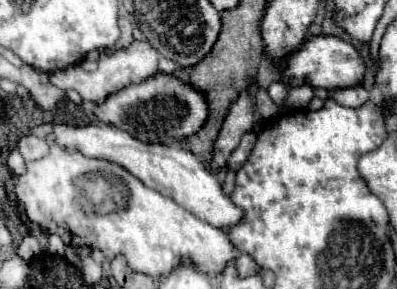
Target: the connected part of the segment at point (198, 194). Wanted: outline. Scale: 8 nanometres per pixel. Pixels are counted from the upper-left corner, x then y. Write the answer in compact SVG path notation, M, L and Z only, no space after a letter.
M55 124L49 140L59 144L65 150L79 150L87 158L101 158L113 164L123 166L135 178L139 178L145 186L173 198L179 206L185 206L197 218L209 222L215 228L229 230L237 222L243 220L245 212L233 204L233 200L223 192L217 178L207 170L207 166L189 154L189 150L181 150L177 144L147 144L135 138L133 134L119 130L111 124L87 124L87 126L69 126Z

